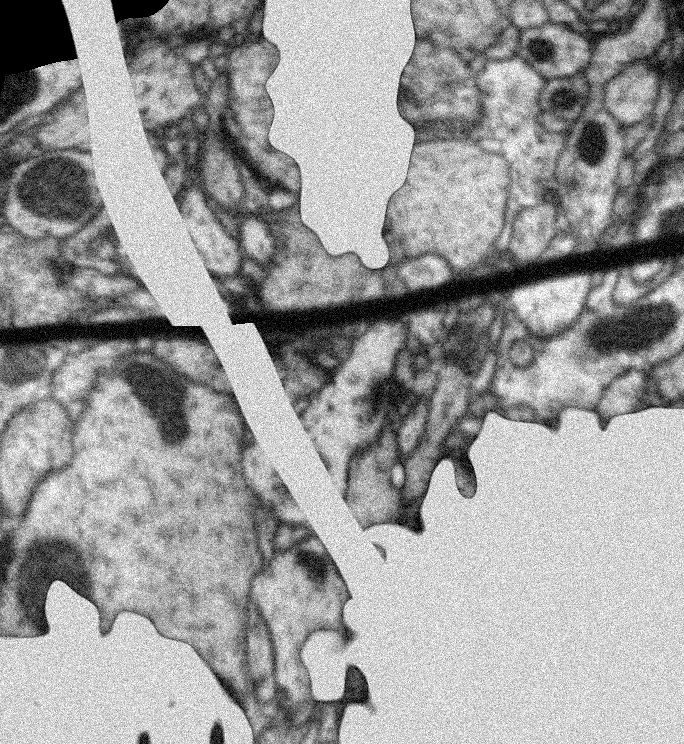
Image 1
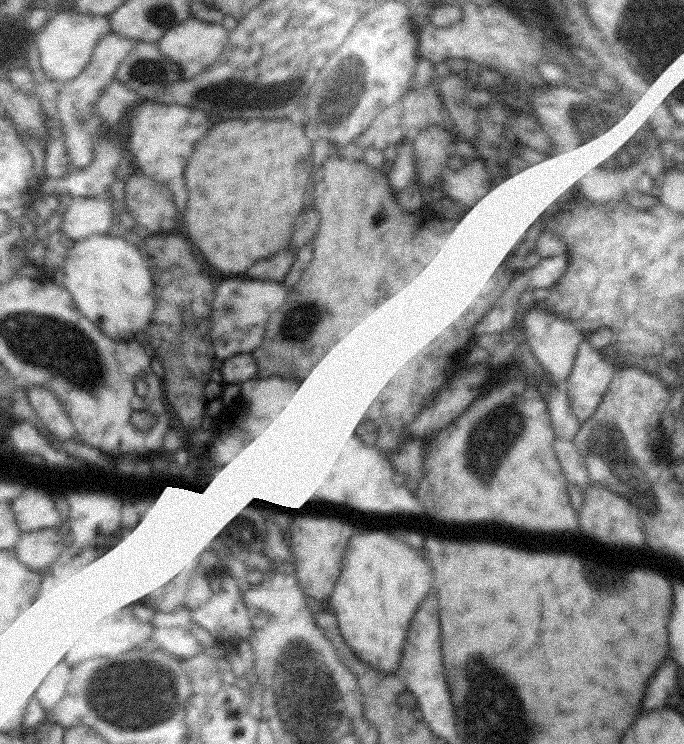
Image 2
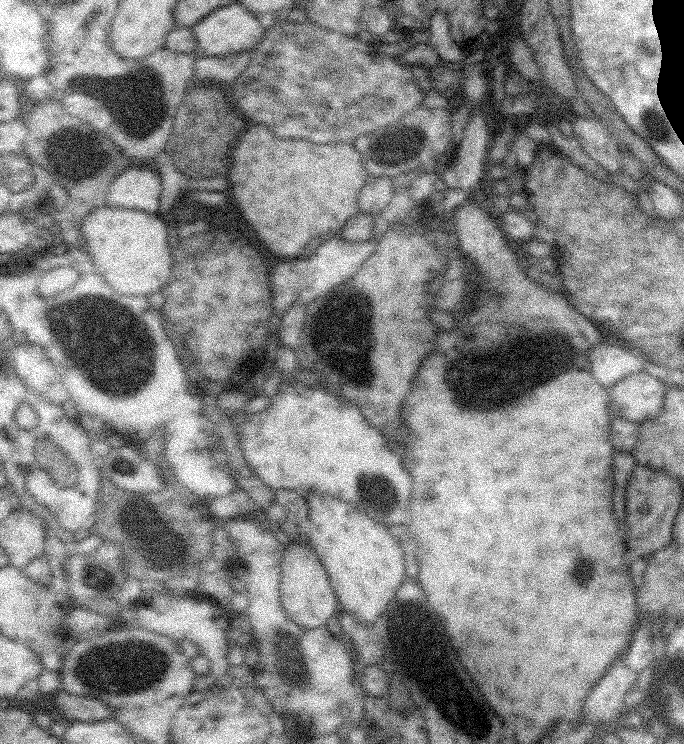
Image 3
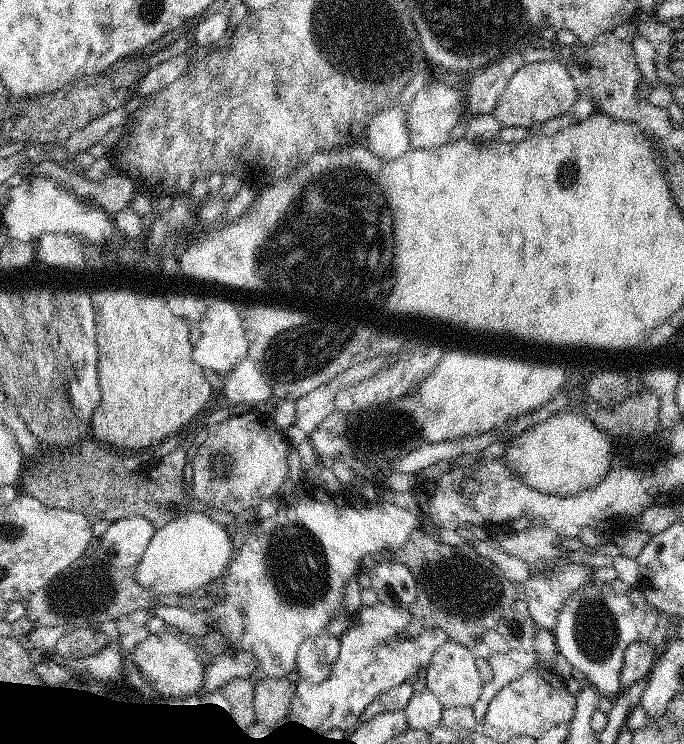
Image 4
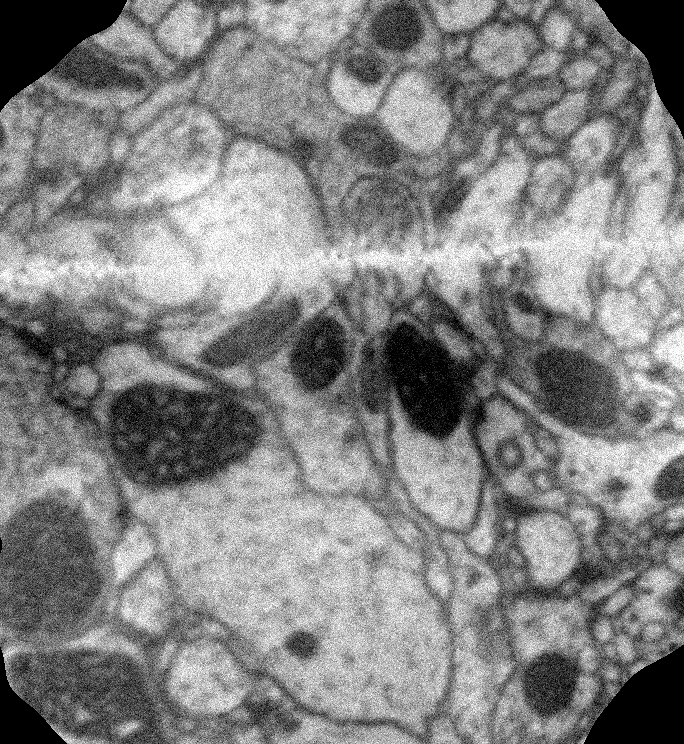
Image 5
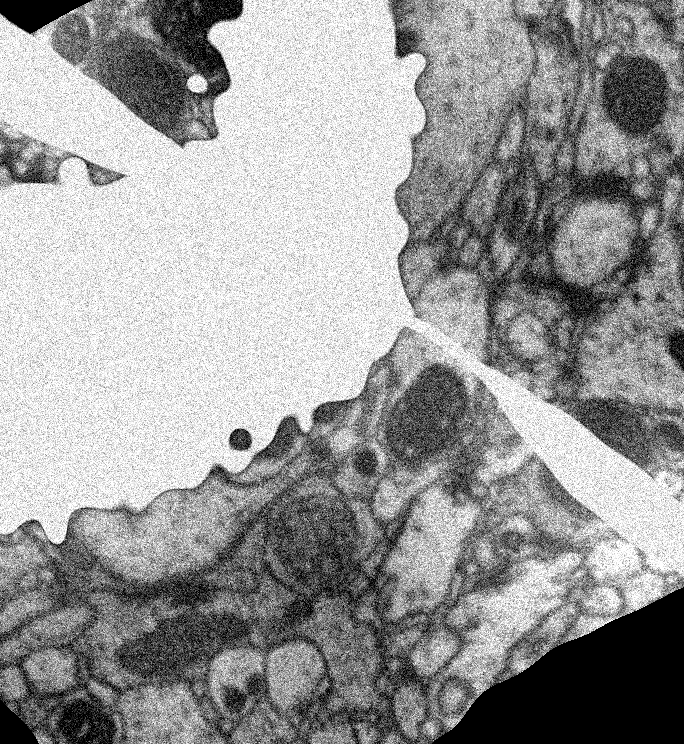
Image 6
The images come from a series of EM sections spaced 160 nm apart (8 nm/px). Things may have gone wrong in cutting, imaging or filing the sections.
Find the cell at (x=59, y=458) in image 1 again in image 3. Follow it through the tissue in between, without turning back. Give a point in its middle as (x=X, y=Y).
(x=653, y=503)

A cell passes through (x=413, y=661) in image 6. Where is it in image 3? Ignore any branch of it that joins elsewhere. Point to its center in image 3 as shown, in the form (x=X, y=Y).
(x=30, y=362)

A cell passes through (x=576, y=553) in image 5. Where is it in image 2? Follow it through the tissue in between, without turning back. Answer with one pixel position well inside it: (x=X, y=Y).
(x=321, y=531)

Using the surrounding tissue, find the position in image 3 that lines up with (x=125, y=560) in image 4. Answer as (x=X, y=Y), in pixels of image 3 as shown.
(x=118, y=180)

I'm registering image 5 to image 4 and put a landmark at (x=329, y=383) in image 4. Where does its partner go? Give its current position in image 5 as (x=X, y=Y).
(x=360, y=363)

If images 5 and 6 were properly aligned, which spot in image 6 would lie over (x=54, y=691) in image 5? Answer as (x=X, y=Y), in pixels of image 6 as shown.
(x=171, y=23)

